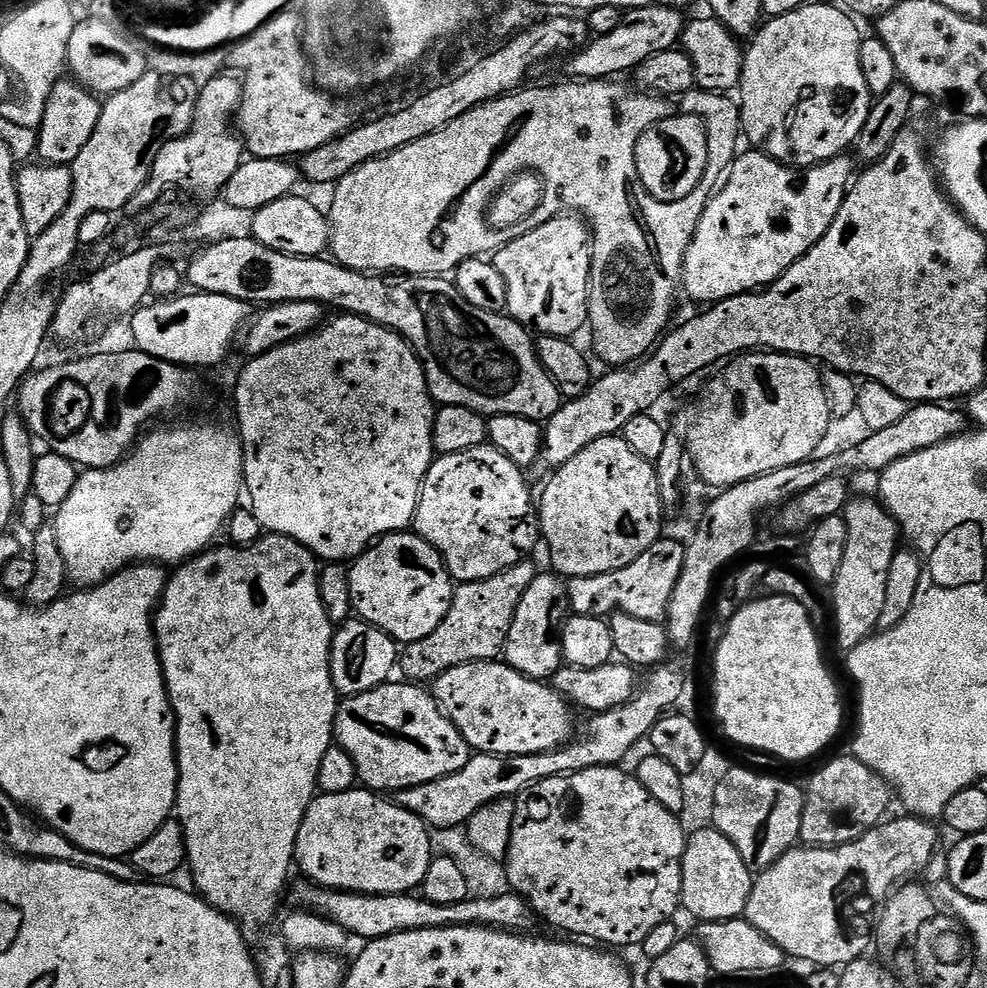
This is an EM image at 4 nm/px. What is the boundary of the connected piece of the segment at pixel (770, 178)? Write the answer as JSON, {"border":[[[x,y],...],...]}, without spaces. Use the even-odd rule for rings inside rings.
{"border":[[[748,150],[745,156],[744,153],[737,155],[722,187],[708,201],[684,255],[683,295],[704,304],[700,306],[711,306],[726,298],[745,296],[747,292],[763,290],[773,284],[824,237],[826,230],[830,230],[853,183],[852,164],[851,155],[841,154],[833,160],[801,170],[780,164],[759,150]]]}

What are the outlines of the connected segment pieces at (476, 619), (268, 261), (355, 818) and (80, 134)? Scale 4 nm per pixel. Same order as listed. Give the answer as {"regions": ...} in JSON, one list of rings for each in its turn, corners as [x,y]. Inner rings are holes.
{"regions":[[[[525,558],[485,580],[461,583],[452,593],[452,605],[438,630],[403,649],[399,671],[404,671],[412,682],[434,682],[446,670],[454,670],[454,666],[495,661],[503,653],[522,594],[530,590],[530,582],[538,575],[538,568],[530,561]]],[[[230,238],[229,241],[209,243],[203,250],[197,251],[187,265],[186,280],[195,291],[238,298],[249,306],[271,306],[282,302],[309,300],[329,309],[336,308],[332,310],[339,310],[349,316],[361,316],[378,326],[398,332],[416,351],[416,357],[424,368],[428,392],[440,406],[466,406],[485,417],[518,414],[522,418],[546,422],[562,403],[558,386],[538,358],[533,333],[507,314],[478,310],[478,306],[470,306],[470,302],[466,302],[466,298],[462,298],[462,294],[456,289],[455,283],[444,276],[369,274],[344,268],[332,258],[287,256],[278,250],[270,250],[270,246],[262,246],[262,242],[251,238]]],[[[363,786],[342,794],[320,794],[306,810],[306,818],[298,830],[295,863],[313,884],[337,888],[339,892],[360,892],[363,896],[412,894],[423,885],[426,870],[434,859],[430,829],[410,810]]],[[[72,78],[59,79],[45,104],[45,116],[38,129],[36,151],[39,159],[44,159],[41,161],[48,166],[72,165],[78,154],[82,154],[86,142],[90,142],[90,134],[94,134],[94,126],[98,126],[101,107],[101,97],[89,92],[83,84]]]]}

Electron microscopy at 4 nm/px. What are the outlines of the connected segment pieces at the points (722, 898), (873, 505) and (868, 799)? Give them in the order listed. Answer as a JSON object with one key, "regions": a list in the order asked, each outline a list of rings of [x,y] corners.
{"regions":[[[[714,826],[700,828],[688,836],[688,845],[684,847],[682,862],[682,901],[683,911],[697,916],[697,921],[735,920],[743,917],[746,902],[754,874],[742,862],[742,854]]],[[[849,499],[842,515],[846,522],[846,554],[842,554],[842,566],[838,566],[838,578],[831,589],[836,599],[834,628],[836,624],[836,636],[841,646],[856,650],[877,631],[882,618],[886,574],[890,574],[890,562],[894,562],[894,554],[898,551],[898,525],[879,499]]],[[[855,754],[840,756],[829,764],[824,764],[804,788],[804,809],[802,810],[802,826],[800,827],[801,845],[809,848],[839,848],[841,844],[851,844],[852,841],[869,832],[889,815],[888,807],[894,804],[894,789],[884,777],[880,776],[870,766],[862,763]]]]}

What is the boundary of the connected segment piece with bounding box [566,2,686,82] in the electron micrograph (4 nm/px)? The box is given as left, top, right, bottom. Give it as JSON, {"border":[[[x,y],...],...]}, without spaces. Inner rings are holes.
{"border":[[[650,2],[645,8],[633,8],[623,13],[618,30],[589,39],[578,52],[567,57],[568,72],[573,81],[607,80],[616,78],[619,72],[631,73],[646,58],[662,54],[677,47],[684,32],[686,16],[679,8],[668,8],[662,2]]]}

